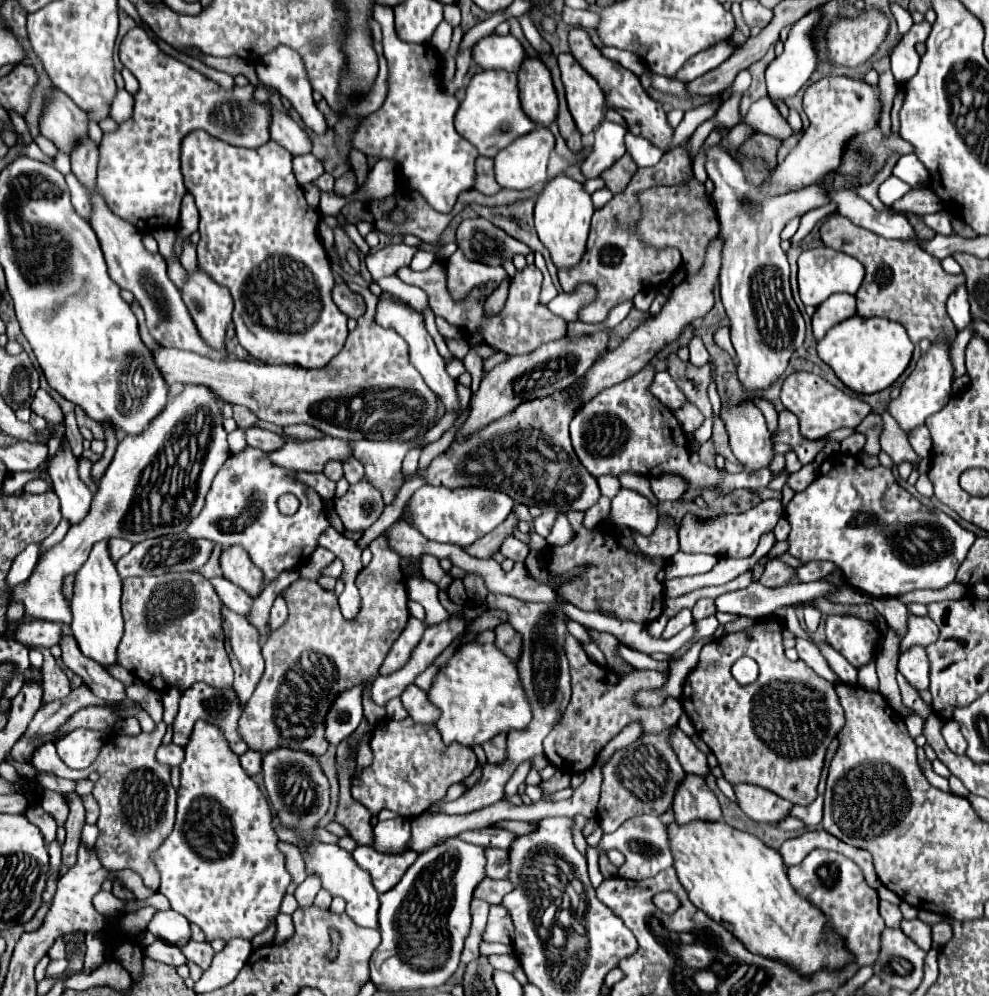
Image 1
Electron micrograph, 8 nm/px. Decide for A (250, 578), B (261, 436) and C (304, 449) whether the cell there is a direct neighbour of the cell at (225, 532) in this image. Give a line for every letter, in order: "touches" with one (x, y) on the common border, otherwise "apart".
A: touches (249, 559)
B: touches (258, 448)
C: touches (279, 465)

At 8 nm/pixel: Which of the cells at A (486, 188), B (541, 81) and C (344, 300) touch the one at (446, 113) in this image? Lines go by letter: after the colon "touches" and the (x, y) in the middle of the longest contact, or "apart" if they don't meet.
A: touches (474, 171)
B: apart
C: apart

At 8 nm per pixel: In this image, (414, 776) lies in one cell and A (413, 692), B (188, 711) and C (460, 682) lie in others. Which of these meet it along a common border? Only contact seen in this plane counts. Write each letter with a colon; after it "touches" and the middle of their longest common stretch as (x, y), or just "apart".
A: touches (420, 723)
B: apart
C: touches (452, 743)

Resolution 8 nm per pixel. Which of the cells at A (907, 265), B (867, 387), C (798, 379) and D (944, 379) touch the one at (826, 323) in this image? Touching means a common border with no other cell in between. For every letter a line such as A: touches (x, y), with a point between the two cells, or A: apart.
A: touches (856, 304)
B: touches (836, 325)
C: apart
D: apart

